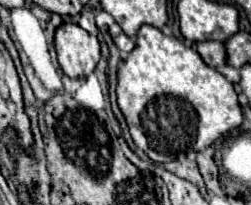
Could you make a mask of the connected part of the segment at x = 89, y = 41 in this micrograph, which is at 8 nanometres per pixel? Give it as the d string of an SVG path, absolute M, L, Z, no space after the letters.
M62 24L54 36L58 62L66 76L86 78L92 74L100 60L98 38L90 36L78 24Z

